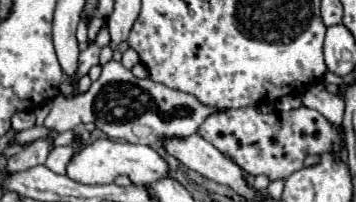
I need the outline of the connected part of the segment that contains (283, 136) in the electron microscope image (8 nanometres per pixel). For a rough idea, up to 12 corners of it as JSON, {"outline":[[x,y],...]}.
{"outline":[[309,107],[229,109],[197,131],[249,175],[289,177],[339,153]]}

